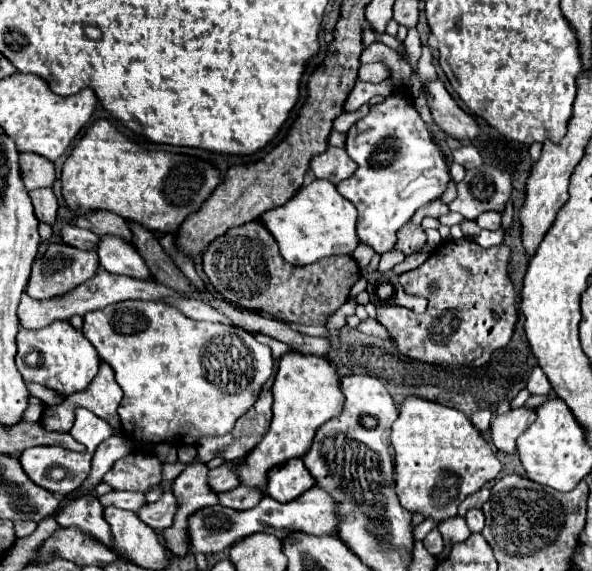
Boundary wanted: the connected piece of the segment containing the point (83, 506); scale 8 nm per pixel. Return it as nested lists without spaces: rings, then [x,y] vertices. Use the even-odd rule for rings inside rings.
[[[87,493],[63,507],[63,511],[57,515],[57,523],[61,527],[77,527],[85,535],[91,535],[105,547],[113,549],[113,535],[109,533],[109,523],[103,517],[103,505],[93,493]]]

